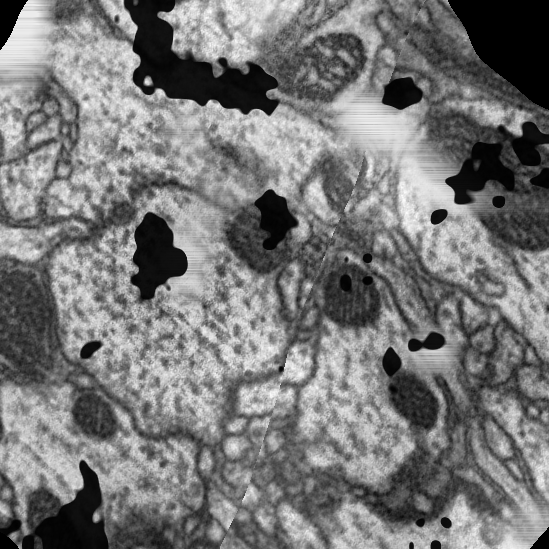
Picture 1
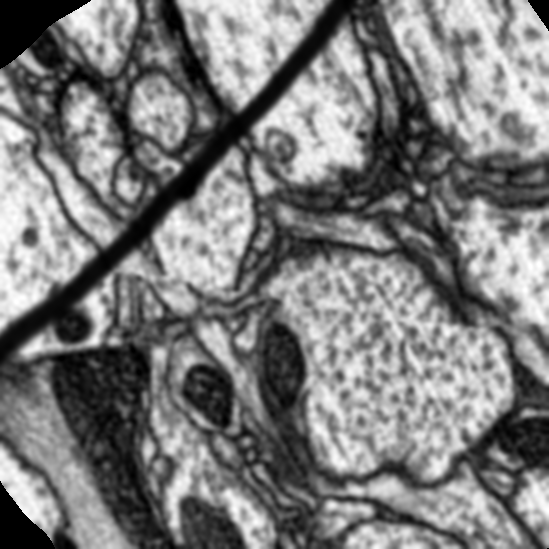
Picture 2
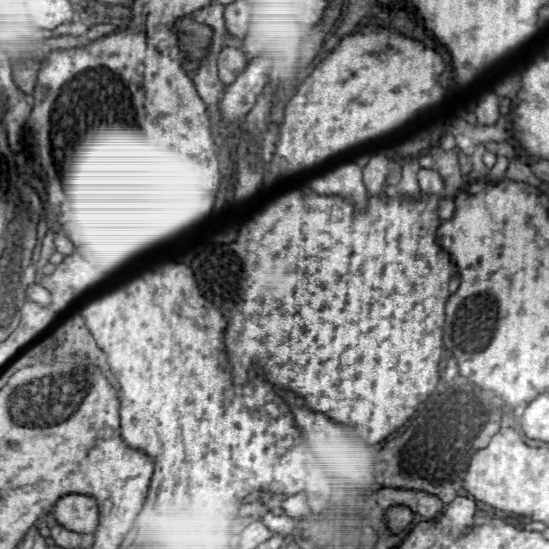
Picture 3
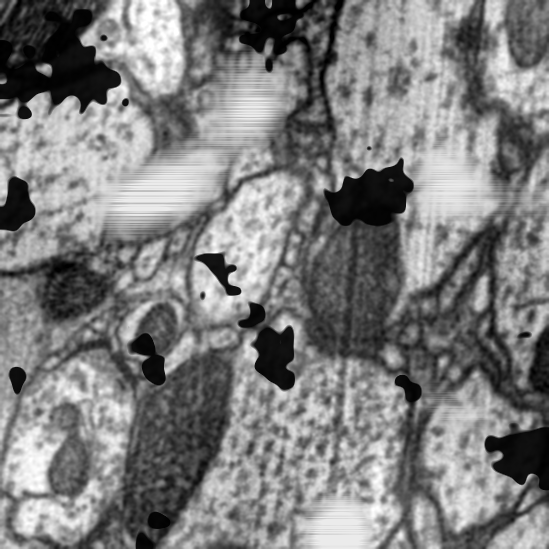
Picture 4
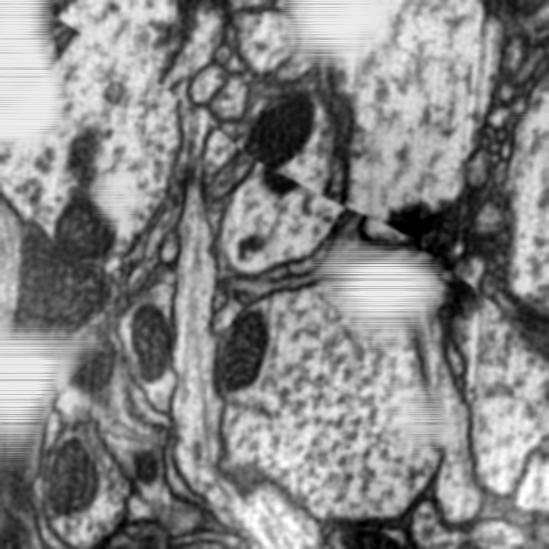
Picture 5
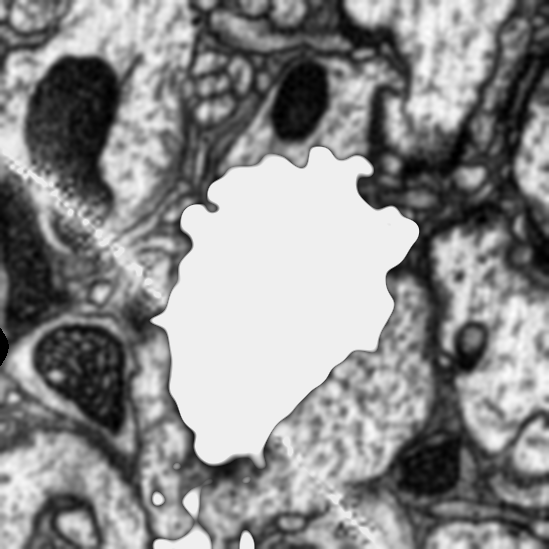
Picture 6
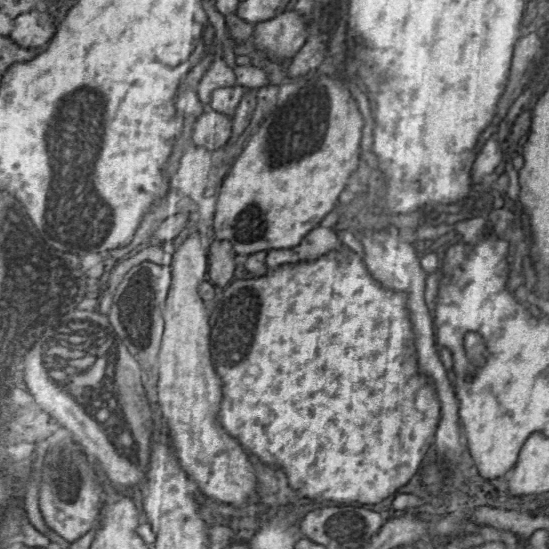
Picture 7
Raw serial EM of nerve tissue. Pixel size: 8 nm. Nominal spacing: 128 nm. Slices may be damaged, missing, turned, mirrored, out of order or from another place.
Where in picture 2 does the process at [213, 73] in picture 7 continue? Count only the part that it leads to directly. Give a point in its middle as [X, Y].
[130, 180]

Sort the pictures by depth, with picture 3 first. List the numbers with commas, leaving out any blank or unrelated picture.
3, 1, 6, 7, 5, 2, 4

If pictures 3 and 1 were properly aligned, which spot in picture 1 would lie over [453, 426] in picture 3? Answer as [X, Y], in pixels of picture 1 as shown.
[31, 349]

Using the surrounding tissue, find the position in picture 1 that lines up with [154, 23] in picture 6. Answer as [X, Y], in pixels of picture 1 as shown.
[546, 305]

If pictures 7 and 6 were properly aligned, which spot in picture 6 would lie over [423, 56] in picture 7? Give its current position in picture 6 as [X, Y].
[416, 49]

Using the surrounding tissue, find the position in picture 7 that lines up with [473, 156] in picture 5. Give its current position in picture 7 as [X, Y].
[484, 164]

